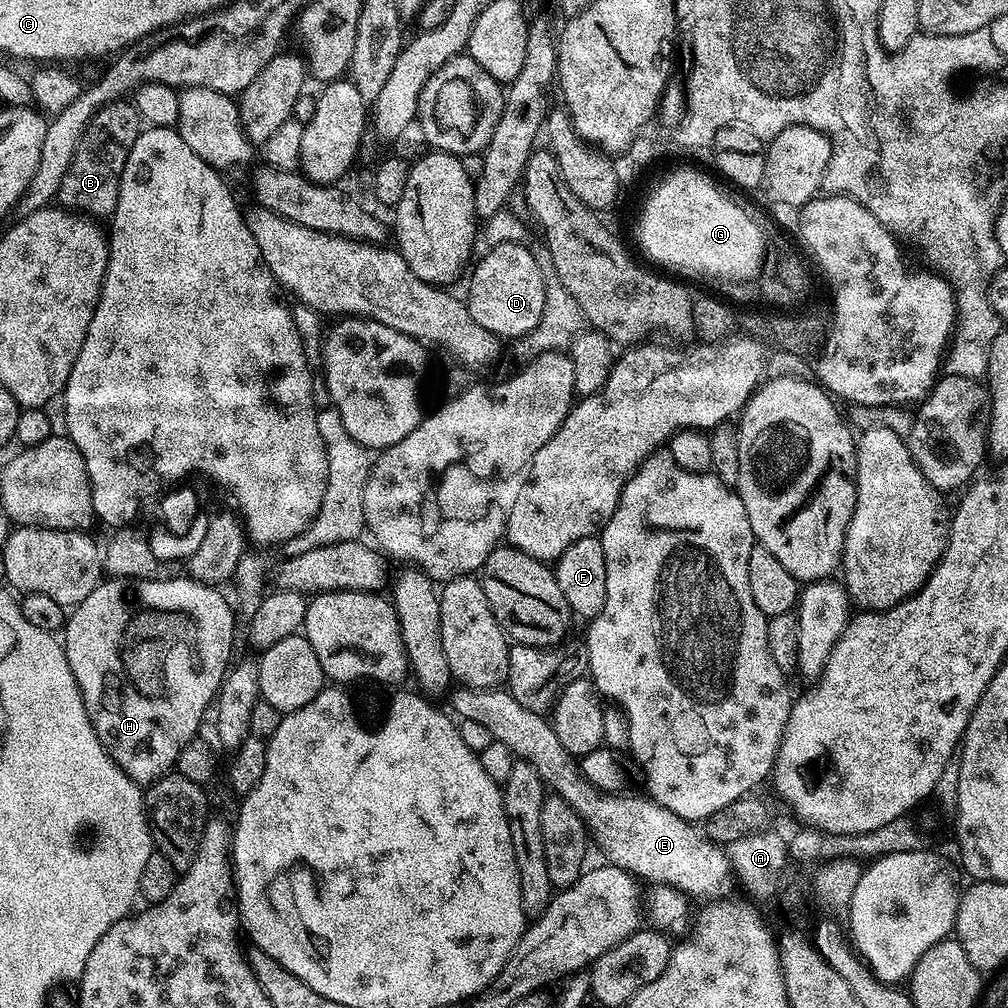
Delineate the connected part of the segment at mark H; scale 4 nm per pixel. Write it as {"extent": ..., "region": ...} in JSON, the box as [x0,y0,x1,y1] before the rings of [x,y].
{"extent":[62,578,237,786],"region":[[[108,578],[105,579],[100,585],[94,590],[90,590],[90,598],[86,598],[82,603],[75,605],[67,613],[66,623],[62,629],[62,643],[64,645],[64,653],[66,654],[66,662],[70,662],[70,670],[74,674],[74,678],[78,682],[80,687],[80,693],[82,694],[82,702],[86,706],[86,714],[90,718],[90,722],[94,726],[94,730],[98,734],[98,738],[102,742],[102,746],[110,754],[112,759],[120,769],[134,781],[134,783],[147,786],[155,782],[156,780],[162,779],[163,776],[169,775],[175,769],[176,759],[178,754],[182,754],[182,746],[186,746],[186,742],[197,739],[198,733],[196,732],[200,728],[200,723],[204,720],[204,711],[211,709],[213,707],[214,701],[217,694],[220,692],[220,687],[224,681],[224,675],[227,674],[230,665],[233,663],[234,655],[232,656],[232,643],[236,640],[236,616],[237,613],[234,611],[232,613],[232,608],[228,605],[228,600],[226,597],[220,593],[221,589],[219,587],[203,584],[200,580],[193,580],[191,578],[177,578],[174,580],[122,580],[119,578]]]}

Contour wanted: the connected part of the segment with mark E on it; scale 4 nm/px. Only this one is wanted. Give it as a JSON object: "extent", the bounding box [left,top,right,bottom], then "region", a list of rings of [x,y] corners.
{"extent":[451,686,730,898],"region":[[[456,686],[452,690],[453,709],[451,708],[451,711],[460,720],[479,722],[480,725],[486,726],[486,730],[490,730],[495,743],[510,746],[510,750],[517,760],[528,760],[534,766],[534,770],[538,770],[545,785],[552,789],[555,795],[566,798],[566,802],[570,802],[570,806],[574,806],[574,810],[583,818],[584,826],[594,839],[595,845],[597,842],[601,850],[604,851],[603,859],[607,863],[626,870],[632,876],[639,877],[641,881],[649,880],[649,885],[677,888],[679,892],[689,898],[695,898],[695,896],[719,897],[716,895],[727,886],[728,876],[730,878],[728,853],[721,845],[706,836],[693,821],[678,818],[678,814],[674,814],[642,796],[640,798],[624,796],[625,794],[605,794],[596,789],[593,784],[587,784],[580,774],[579,763],[564,749],[562,742],[558,742],[558,734],[554,734],[549,717],[534,710],[526,710],[526,706],[522,706],[522,702],[518,702],[518,698],[514,698],[503,687],[465,688]]]}

